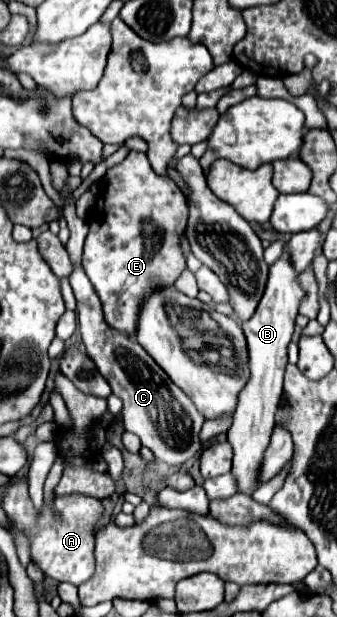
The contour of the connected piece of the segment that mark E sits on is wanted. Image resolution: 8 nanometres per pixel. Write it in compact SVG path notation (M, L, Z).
M131 151L125 157L125 161L107 171L105 179L107 187L97 197L97 203L91 215L87 217L89 235L85 239L85 249L83 249L83 269L103 303L105 321L117 331L135 333L139 301L153 287L175 283L179 273L185 269L185 259L179 249L179 235L185 231L189 209L181 189L173 183L173 179L159 177L151 169L145 153Z

